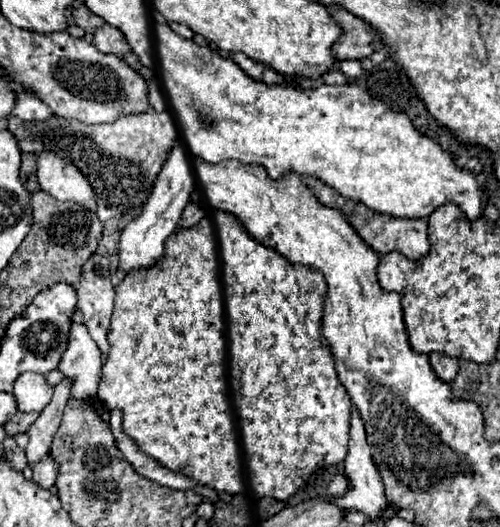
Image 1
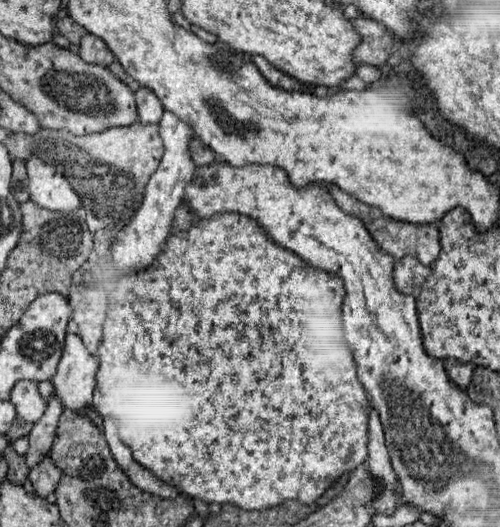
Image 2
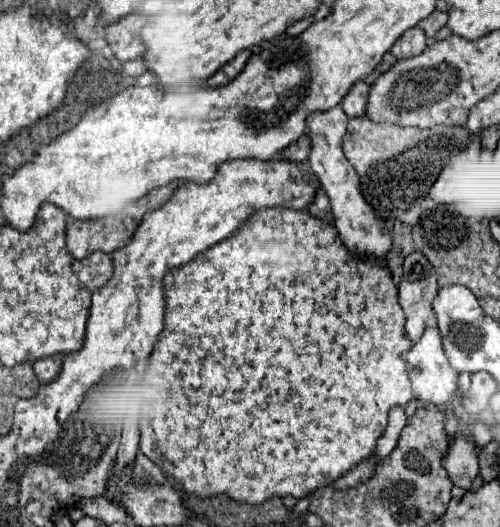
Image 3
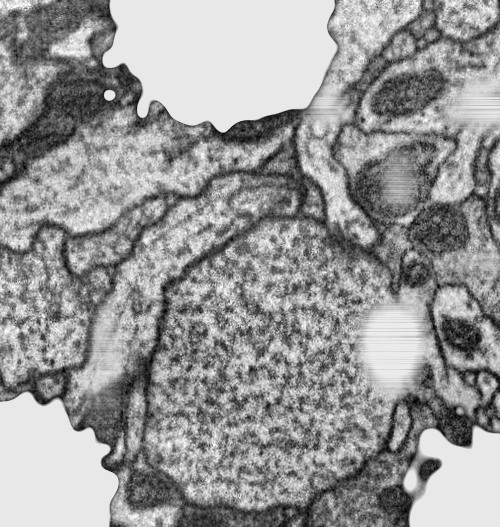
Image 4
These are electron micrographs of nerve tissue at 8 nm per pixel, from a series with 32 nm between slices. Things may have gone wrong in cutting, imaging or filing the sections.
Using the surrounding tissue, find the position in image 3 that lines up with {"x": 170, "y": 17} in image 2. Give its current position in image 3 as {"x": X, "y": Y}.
{"x": 333, "y": 10}

